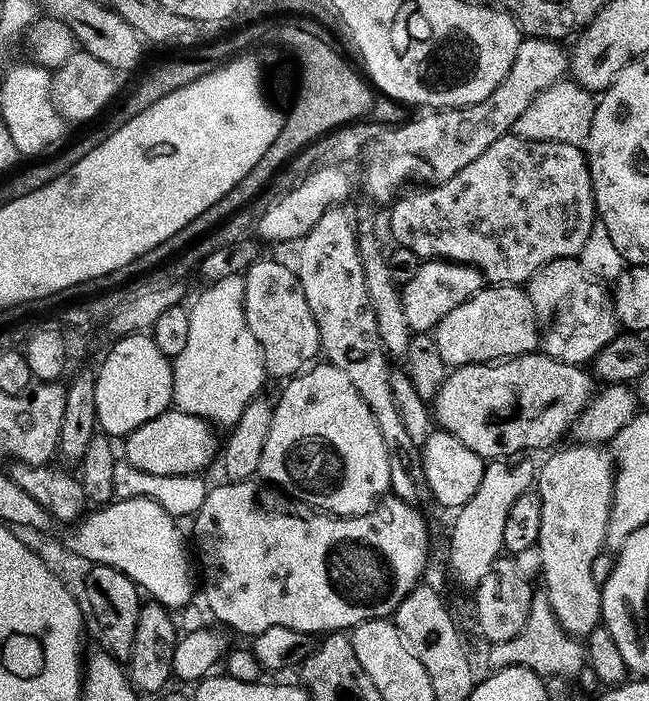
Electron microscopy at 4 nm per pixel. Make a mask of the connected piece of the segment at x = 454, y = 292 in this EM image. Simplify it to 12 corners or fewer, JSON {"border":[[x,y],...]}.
{"border":[[424,260],[402,284],[413,333],[486,287],[469,264]]}

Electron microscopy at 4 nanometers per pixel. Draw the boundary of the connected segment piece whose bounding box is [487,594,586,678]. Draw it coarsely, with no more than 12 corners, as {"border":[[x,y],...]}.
{"border":[[533,595],[514,638],[489,643],[489,669],[576,678],[585,645]]}

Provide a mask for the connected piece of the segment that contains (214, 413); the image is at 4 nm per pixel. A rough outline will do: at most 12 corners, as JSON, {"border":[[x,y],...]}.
{"border":[[243,275],[190,305],[172,403],[228,430],[266,381]]}

